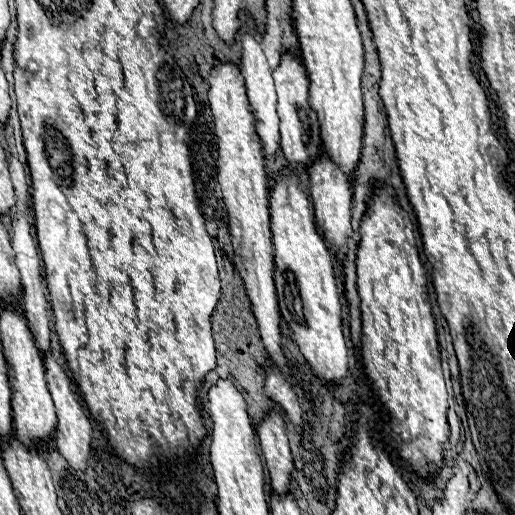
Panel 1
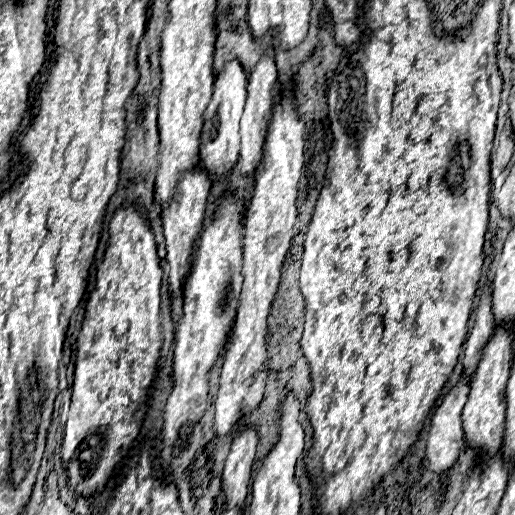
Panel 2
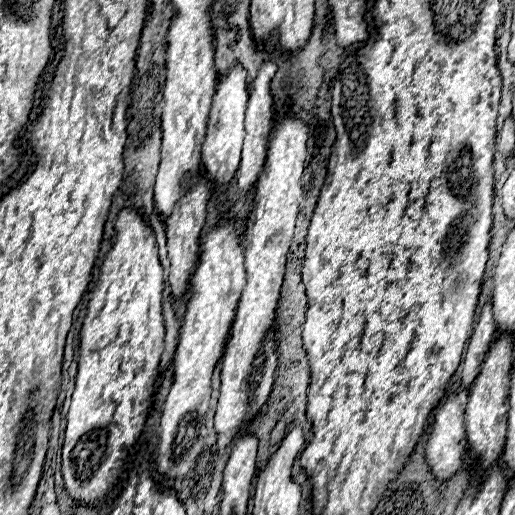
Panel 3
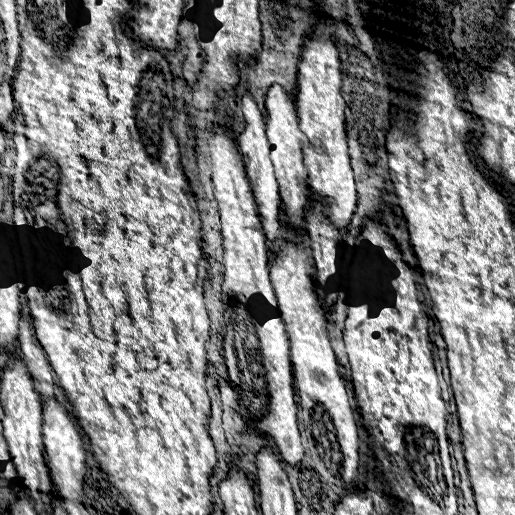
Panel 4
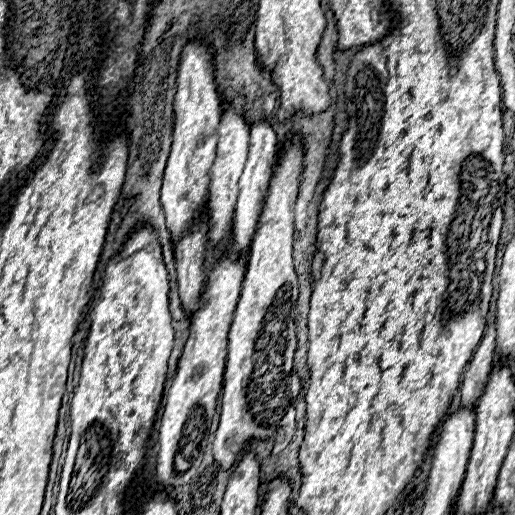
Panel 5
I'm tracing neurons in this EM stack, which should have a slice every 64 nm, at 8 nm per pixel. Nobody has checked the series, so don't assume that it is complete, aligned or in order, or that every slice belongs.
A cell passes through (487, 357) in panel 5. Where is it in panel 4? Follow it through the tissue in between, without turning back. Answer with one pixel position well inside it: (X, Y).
(34, 359)

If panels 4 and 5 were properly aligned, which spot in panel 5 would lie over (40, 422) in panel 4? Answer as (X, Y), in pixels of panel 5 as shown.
(474, 422)

